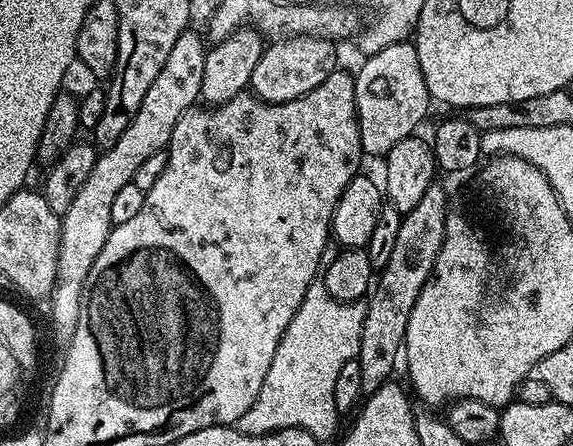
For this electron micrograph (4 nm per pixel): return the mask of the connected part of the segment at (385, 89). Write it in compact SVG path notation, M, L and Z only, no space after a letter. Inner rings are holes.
M413 42L388 45L388 49L380 49L380 53L367 55L361 61L362 68L354 75L360 145L363 156L384 157L392 145L400 145L400 141L417 132L414 130L421 125L426 110L432 107L432 100Z

